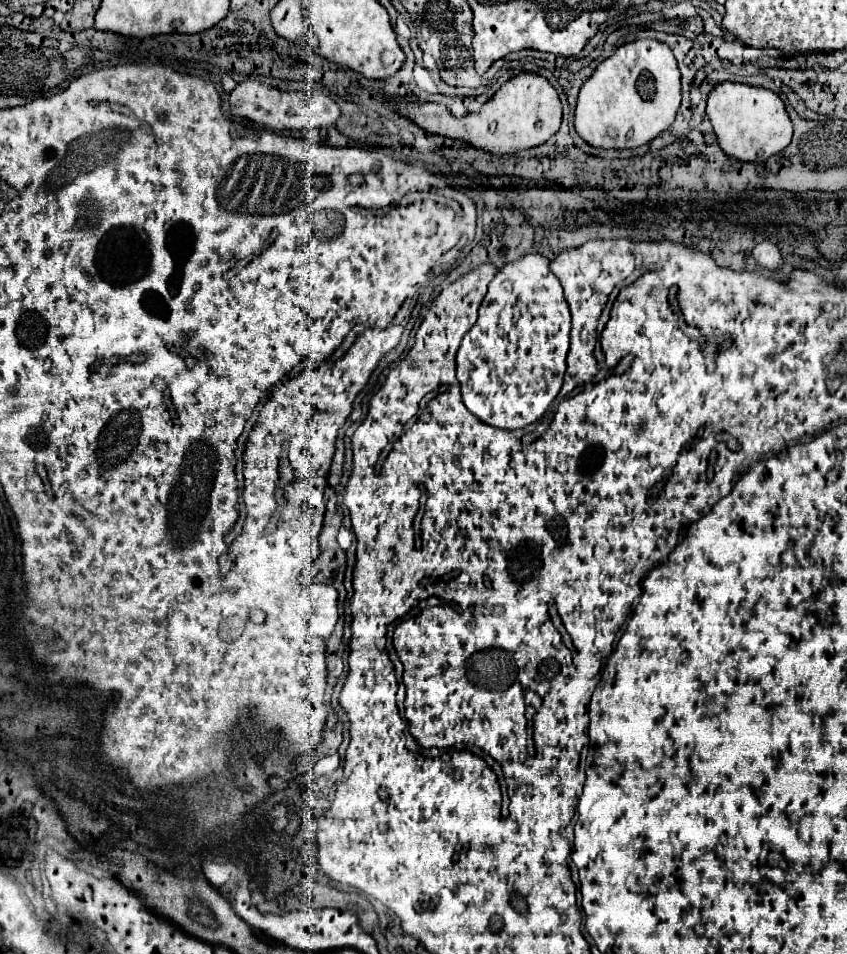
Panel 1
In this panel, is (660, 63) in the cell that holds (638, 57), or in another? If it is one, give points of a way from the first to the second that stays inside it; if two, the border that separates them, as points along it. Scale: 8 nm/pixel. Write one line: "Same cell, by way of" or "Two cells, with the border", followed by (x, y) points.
Same cell, by way of (649, 59)

